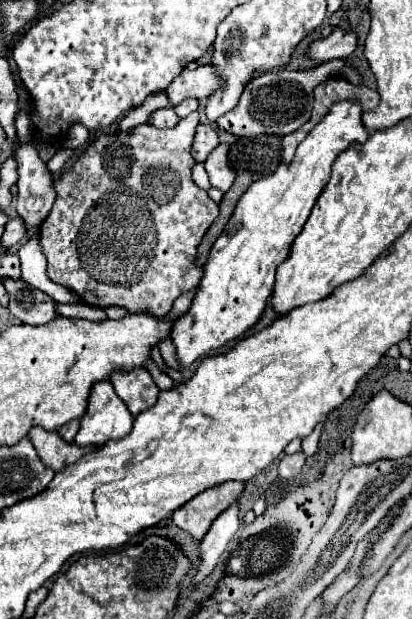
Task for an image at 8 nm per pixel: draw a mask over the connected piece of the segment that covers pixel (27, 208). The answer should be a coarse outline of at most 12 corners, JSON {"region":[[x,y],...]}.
{"region":[[19,165],[17,213],[39,227],[55,201],[51,175]]}

